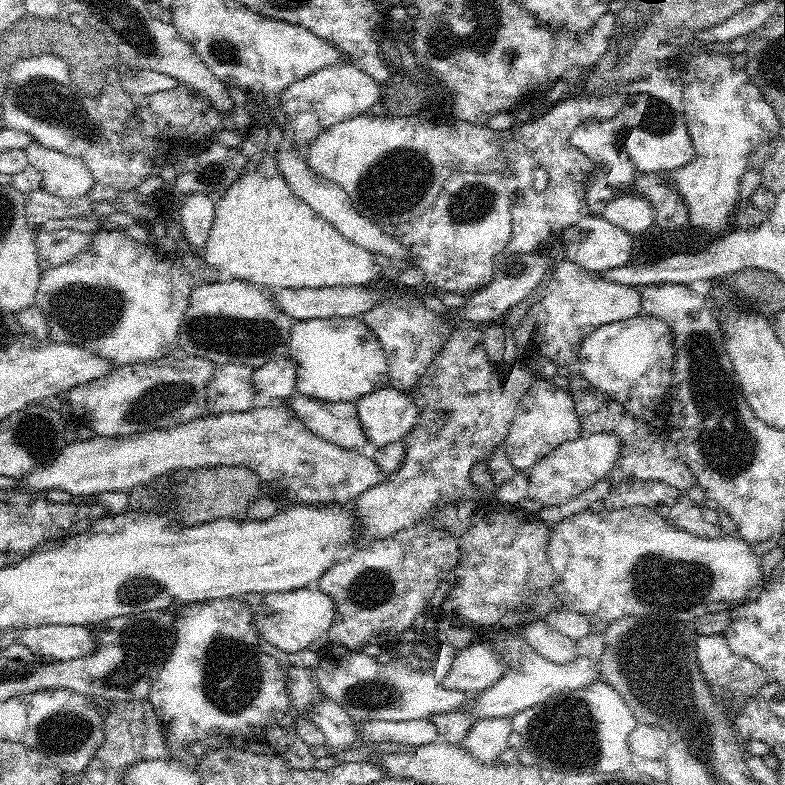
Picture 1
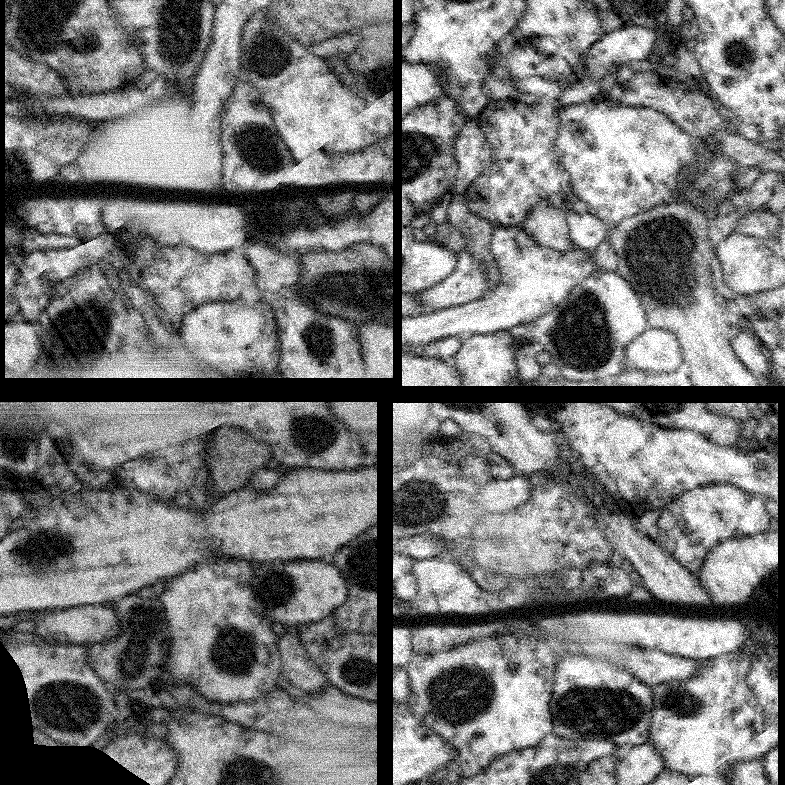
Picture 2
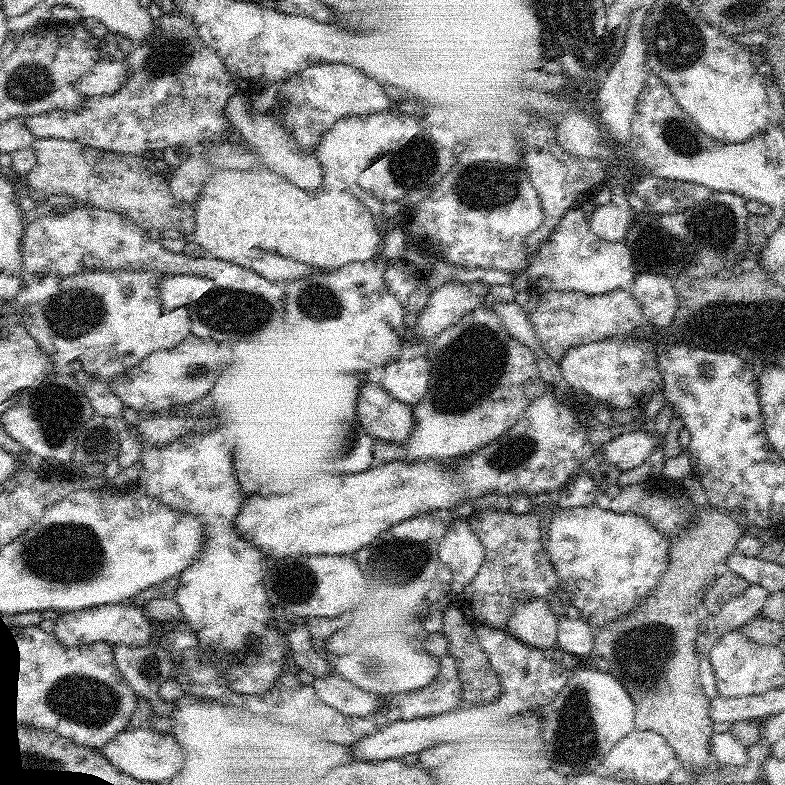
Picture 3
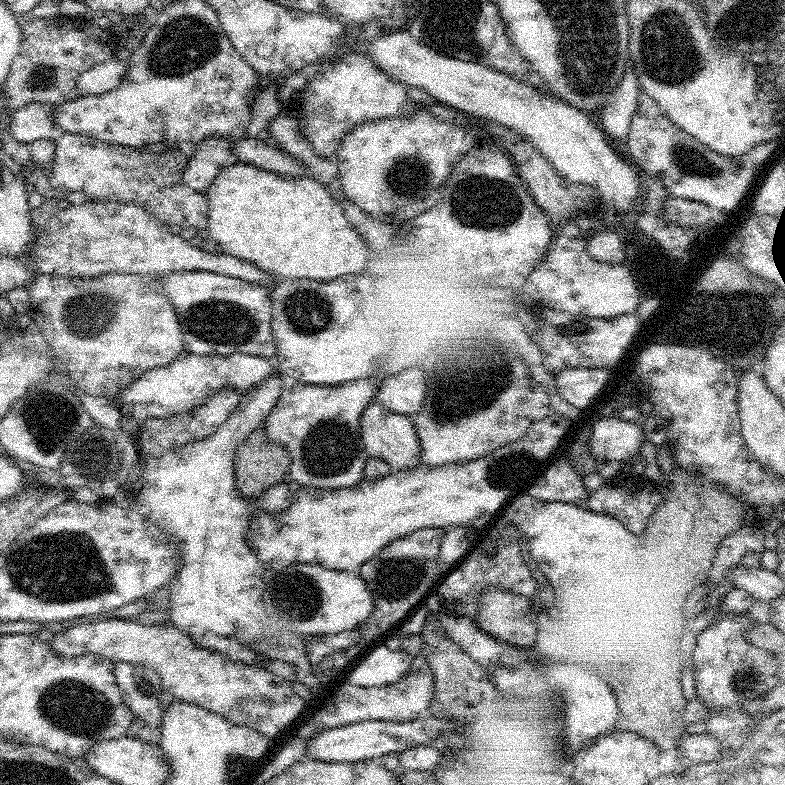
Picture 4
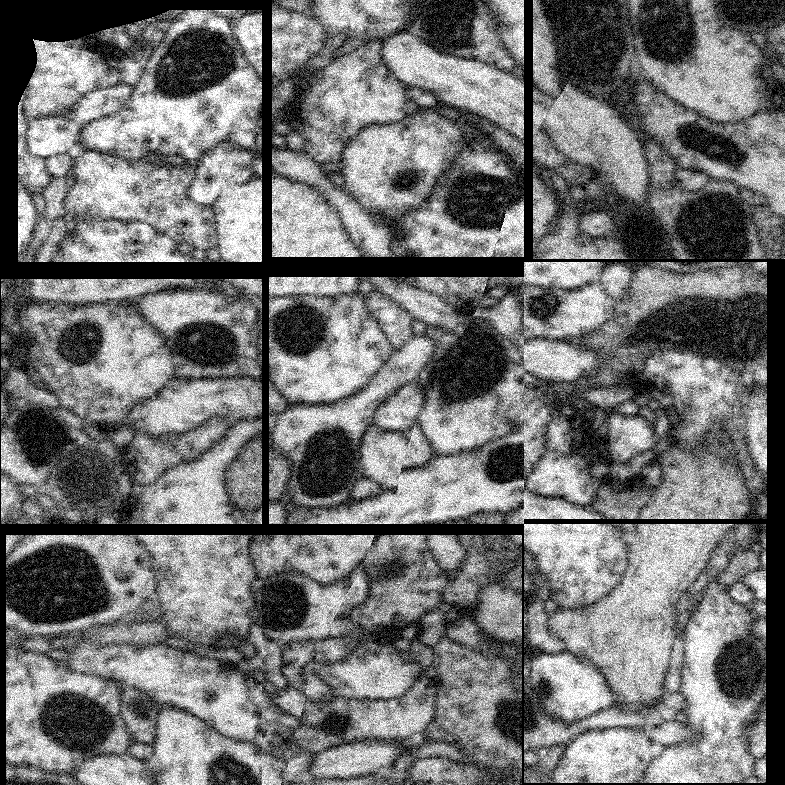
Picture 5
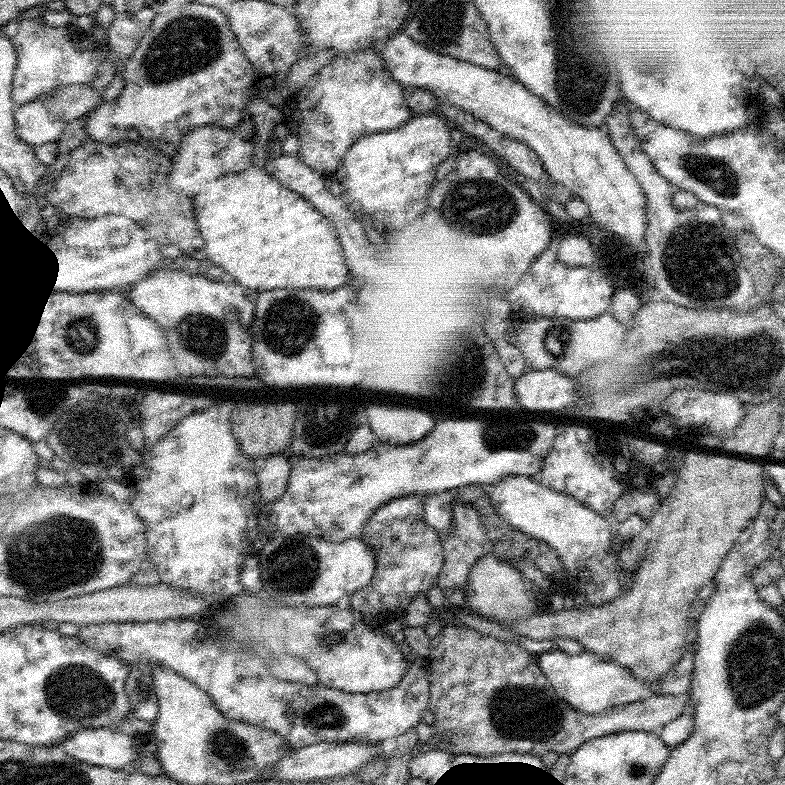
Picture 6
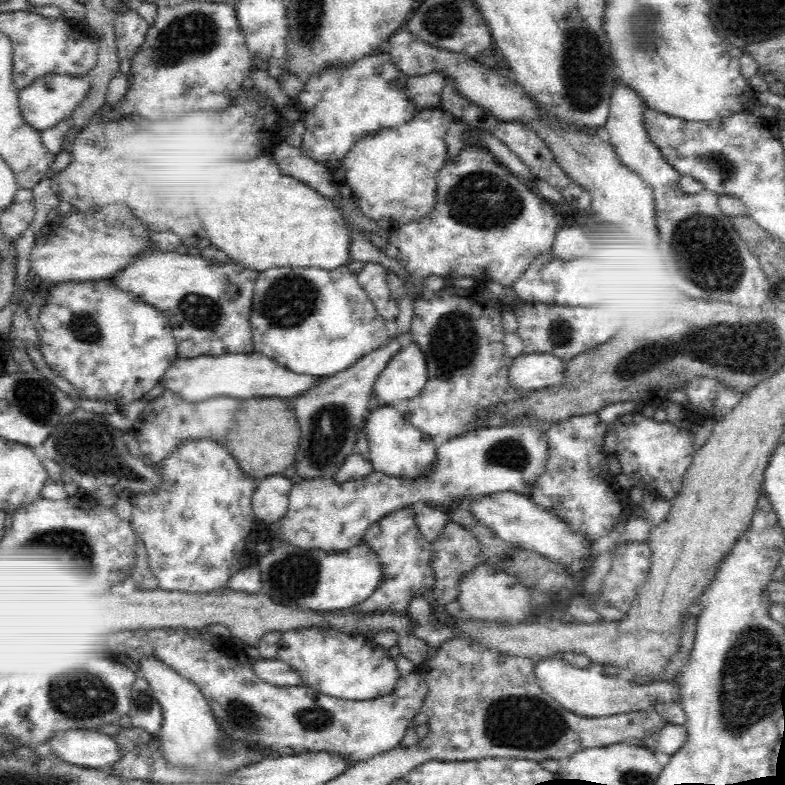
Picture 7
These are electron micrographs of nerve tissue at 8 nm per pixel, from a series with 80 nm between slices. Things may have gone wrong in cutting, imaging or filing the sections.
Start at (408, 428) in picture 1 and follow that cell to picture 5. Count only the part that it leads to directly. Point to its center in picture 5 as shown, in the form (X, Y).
(399, 413)

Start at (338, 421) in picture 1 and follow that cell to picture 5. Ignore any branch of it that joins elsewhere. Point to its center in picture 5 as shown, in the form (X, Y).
(388, 458)

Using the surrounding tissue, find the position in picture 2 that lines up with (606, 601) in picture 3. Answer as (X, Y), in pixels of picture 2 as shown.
(615, 195)

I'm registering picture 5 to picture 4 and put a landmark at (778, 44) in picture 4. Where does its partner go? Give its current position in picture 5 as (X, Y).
(781, 21)

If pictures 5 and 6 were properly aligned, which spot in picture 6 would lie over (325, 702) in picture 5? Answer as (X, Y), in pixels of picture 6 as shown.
(324, 694)

